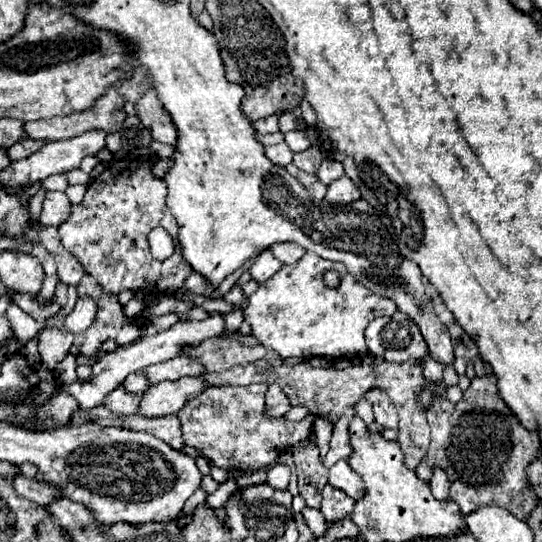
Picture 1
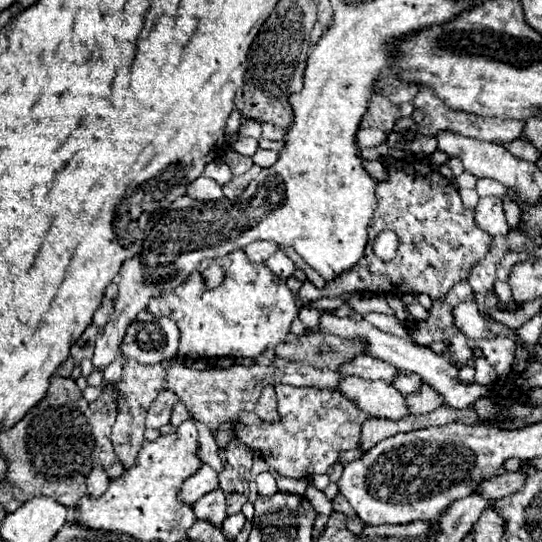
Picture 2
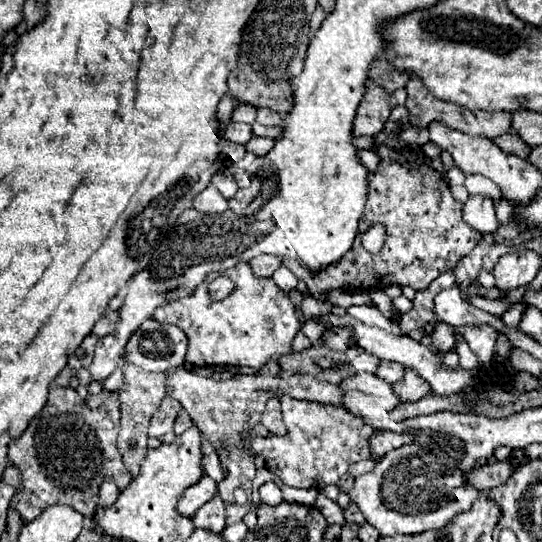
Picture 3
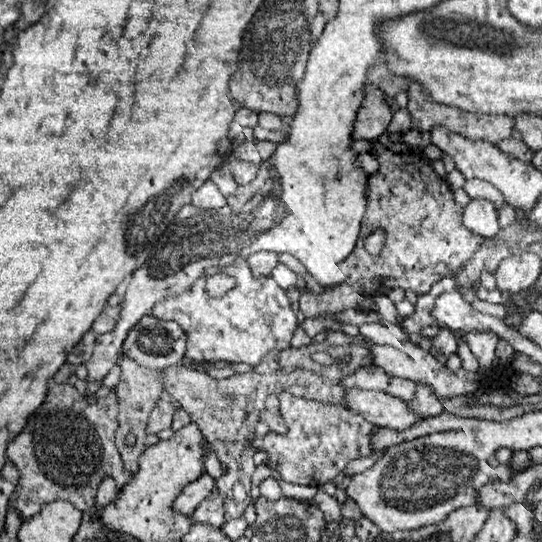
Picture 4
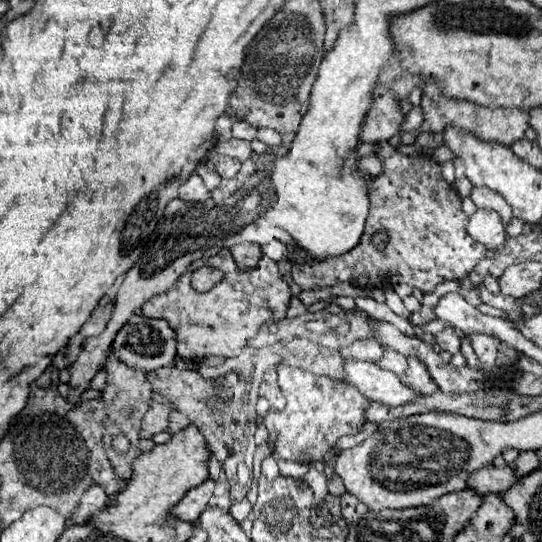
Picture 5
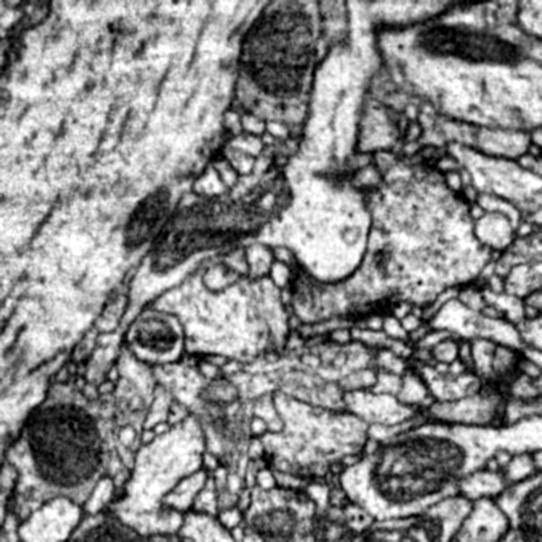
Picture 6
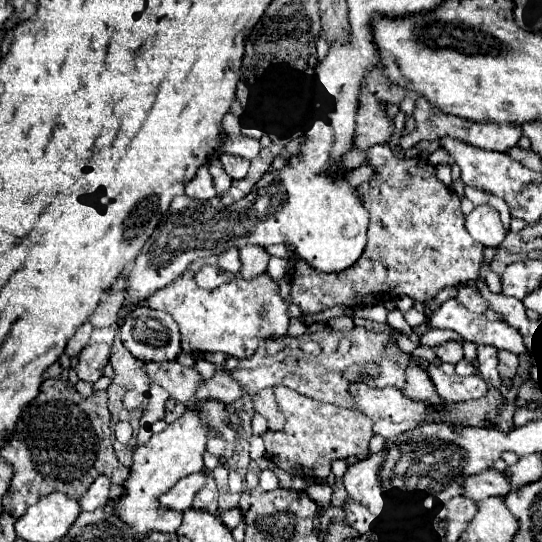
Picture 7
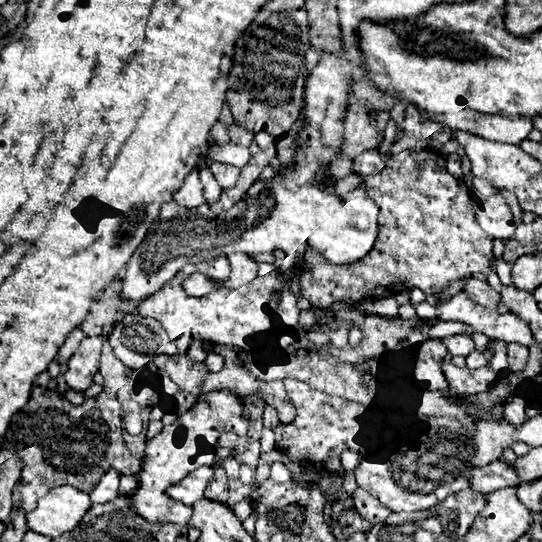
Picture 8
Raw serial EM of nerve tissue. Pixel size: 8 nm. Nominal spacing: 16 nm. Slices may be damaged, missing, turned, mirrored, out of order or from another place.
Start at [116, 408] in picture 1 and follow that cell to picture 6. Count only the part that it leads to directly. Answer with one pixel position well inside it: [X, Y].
[414, 393]

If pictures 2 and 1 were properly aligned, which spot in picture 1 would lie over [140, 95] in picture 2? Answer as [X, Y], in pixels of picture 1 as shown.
[405, 92]

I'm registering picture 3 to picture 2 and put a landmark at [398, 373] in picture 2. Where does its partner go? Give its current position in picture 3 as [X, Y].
[382, 363]

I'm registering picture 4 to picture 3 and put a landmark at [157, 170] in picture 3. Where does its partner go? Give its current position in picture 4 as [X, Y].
[156, 166]

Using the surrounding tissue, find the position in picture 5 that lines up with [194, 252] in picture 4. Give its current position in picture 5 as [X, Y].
[181, 247]

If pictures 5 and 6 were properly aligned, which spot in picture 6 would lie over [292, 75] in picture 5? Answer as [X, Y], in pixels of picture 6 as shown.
[291, 64]

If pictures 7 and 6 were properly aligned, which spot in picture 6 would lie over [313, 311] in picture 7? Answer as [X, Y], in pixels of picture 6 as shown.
[312, 323]

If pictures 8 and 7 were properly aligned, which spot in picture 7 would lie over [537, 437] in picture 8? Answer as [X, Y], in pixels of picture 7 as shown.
[527, 445]

